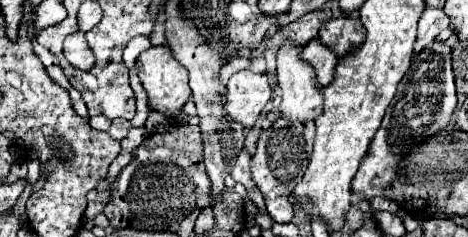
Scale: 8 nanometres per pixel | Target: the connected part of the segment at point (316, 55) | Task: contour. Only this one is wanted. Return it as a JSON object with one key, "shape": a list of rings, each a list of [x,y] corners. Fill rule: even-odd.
{"shape":[[[315,39],[301,49],[301,59],[315,69],[315,79],[319,89],[331,83],[335,67],[337,67],[337,55],[329,47],[325,47],[323,43],[319,43],[319,39]]]}

